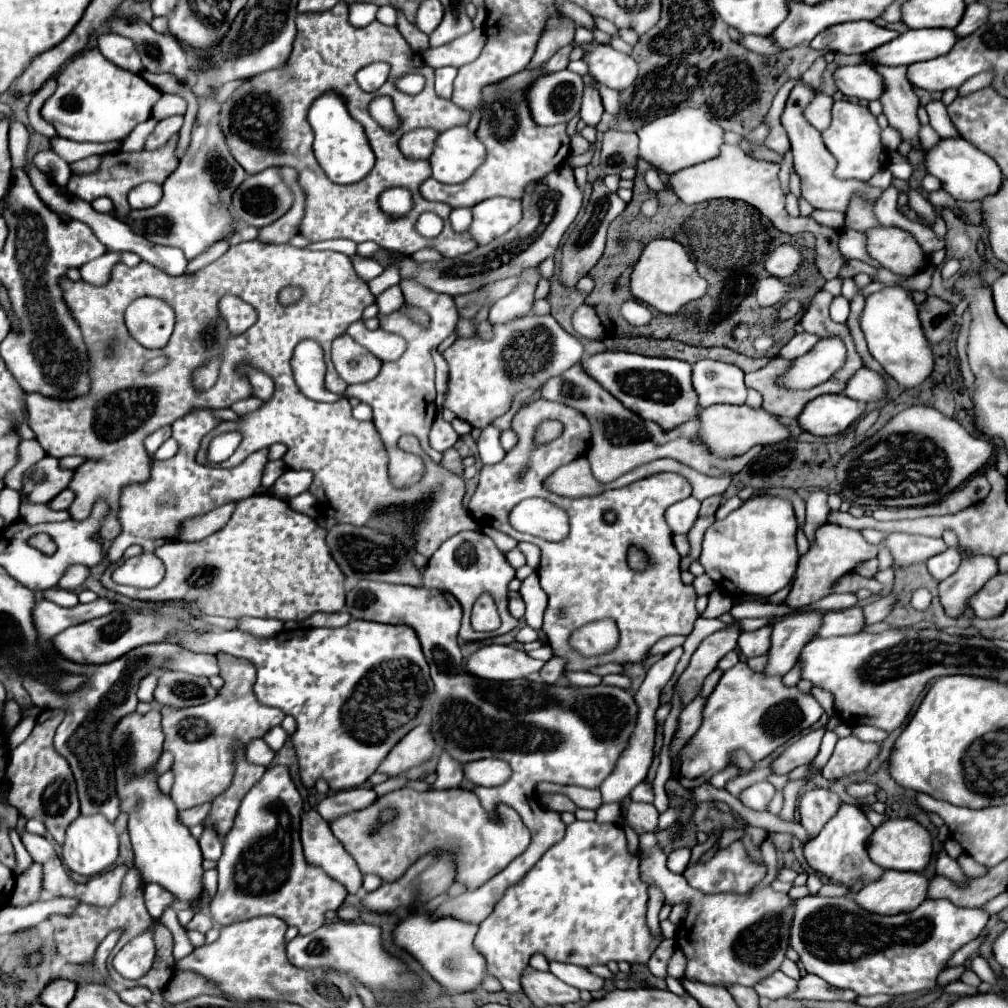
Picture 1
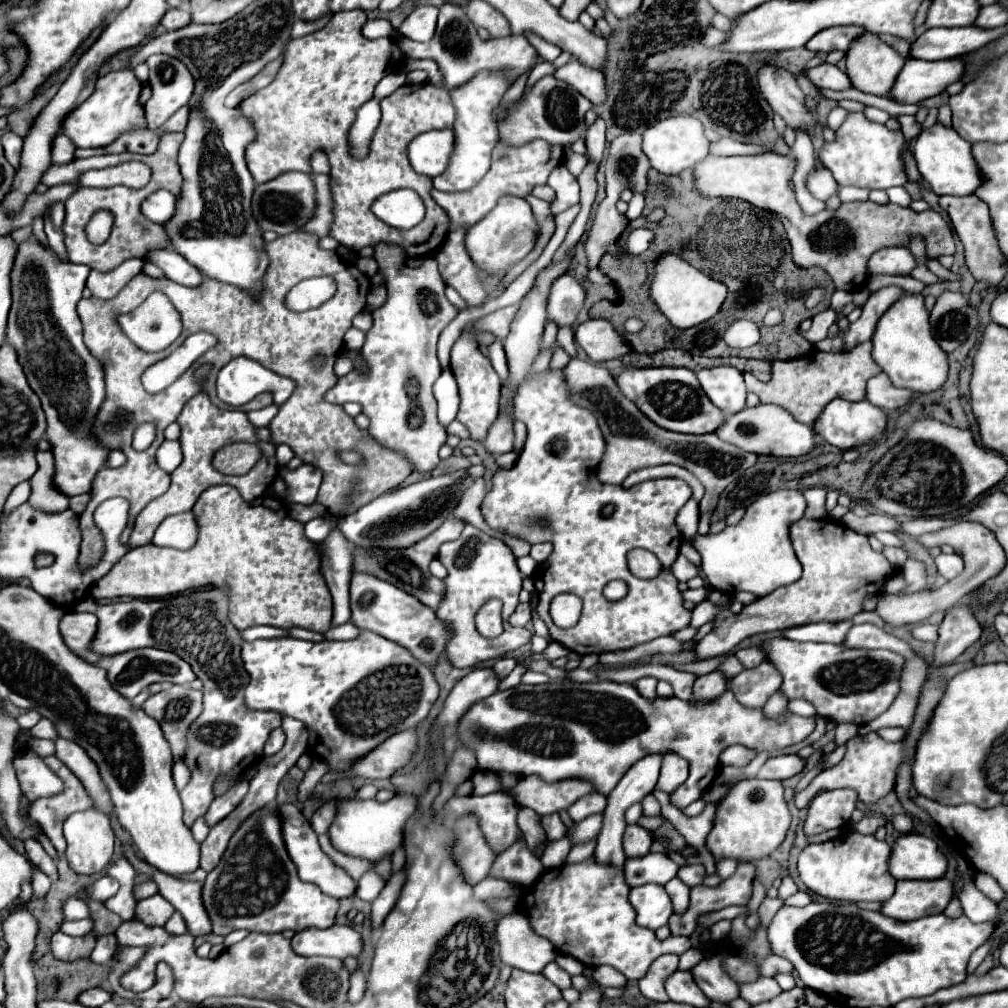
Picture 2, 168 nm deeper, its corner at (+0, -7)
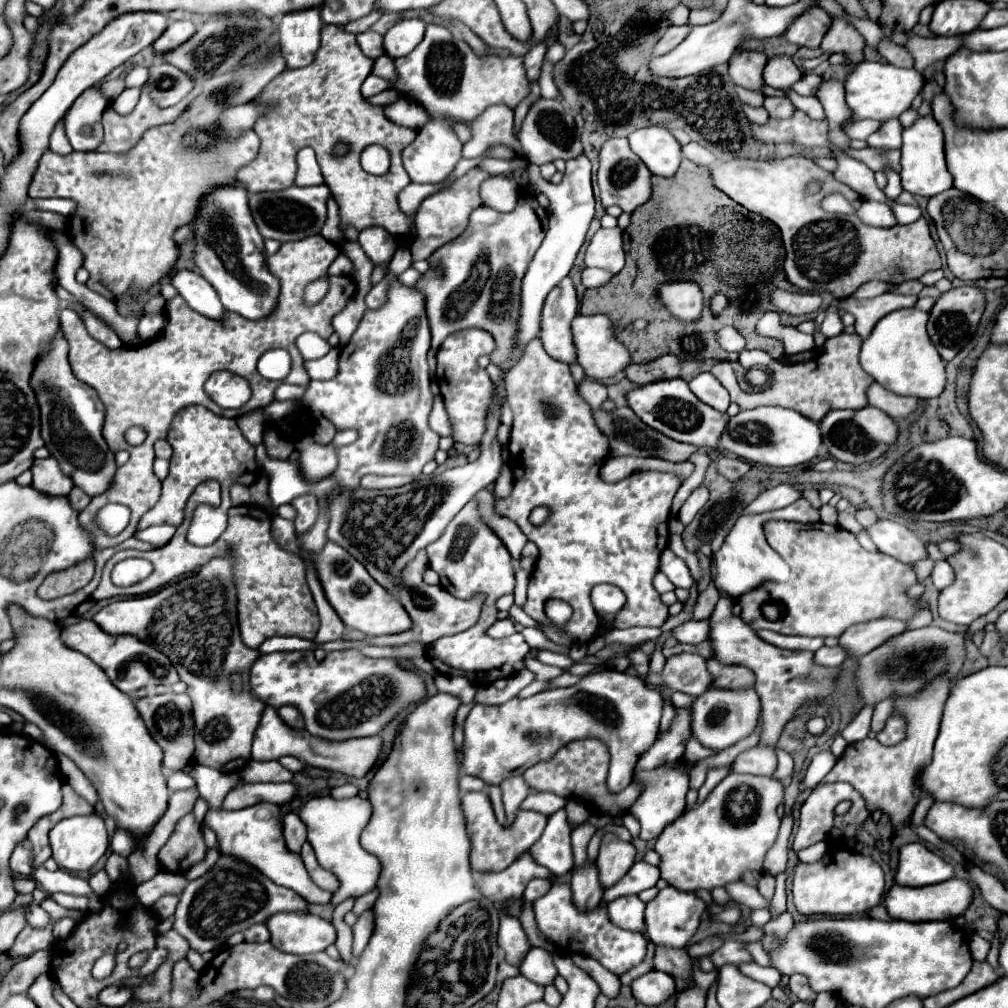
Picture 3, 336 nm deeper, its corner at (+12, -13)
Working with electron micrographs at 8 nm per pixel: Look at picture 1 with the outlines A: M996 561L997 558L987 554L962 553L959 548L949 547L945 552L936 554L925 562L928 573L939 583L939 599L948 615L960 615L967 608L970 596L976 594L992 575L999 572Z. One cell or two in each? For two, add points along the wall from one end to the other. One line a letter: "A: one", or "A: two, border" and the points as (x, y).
A: two, border (962, 553), (957, 568), (939, 583)

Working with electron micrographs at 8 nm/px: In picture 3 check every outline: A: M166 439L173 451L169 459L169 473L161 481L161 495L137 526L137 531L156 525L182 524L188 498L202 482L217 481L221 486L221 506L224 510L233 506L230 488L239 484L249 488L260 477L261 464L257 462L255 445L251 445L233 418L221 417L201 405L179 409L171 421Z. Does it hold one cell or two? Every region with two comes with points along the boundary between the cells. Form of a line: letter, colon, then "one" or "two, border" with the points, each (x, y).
A: one

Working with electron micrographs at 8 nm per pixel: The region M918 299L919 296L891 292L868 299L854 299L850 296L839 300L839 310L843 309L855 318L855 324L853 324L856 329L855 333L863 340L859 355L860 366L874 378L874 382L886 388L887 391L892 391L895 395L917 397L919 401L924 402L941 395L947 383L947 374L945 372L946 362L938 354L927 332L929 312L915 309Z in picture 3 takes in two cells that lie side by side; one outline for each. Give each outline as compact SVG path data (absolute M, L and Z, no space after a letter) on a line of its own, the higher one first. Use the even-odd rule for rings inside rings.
M891 292L868 299L854 299L850 296L839 300L839 310L843 309L852 314L855 318L855 324L853 324L856 329L855 333L865 340L882 317L898 309L915 307L918 299L919 296Z
M915 307L888 313L863 340L859 355L860 366L874 378L874 382L895 395L917 397L921 402L941 395L947 383L946 362L930 340L928 319L929 312Z

